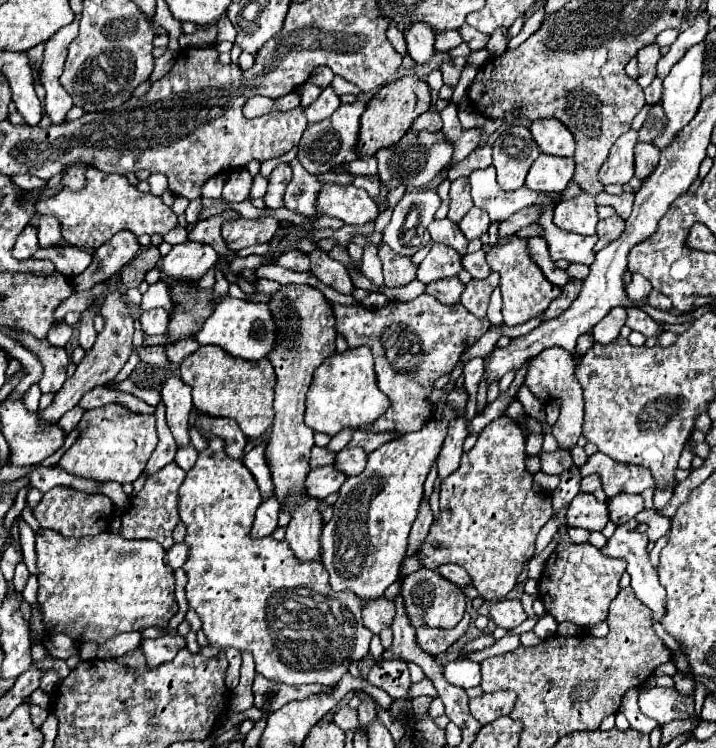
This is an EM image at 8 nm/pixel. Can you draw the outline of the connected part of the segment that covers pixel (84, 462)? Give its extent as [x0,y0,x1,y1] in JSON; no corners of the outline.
[58,402,156,482]

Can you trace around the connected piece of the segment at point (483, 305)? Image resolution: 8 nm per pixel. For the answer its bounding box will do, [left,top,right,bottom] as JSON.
[460,272,500,318]

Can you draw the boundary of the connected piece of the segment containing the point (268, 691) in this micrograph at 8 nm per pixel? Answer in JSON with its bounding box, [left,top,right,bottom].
[252,674,332,712]

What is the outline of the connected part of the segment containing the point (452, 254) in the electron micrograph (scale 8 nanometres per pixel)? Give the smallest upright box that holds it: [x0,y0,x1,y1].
[418,244,462,284]

